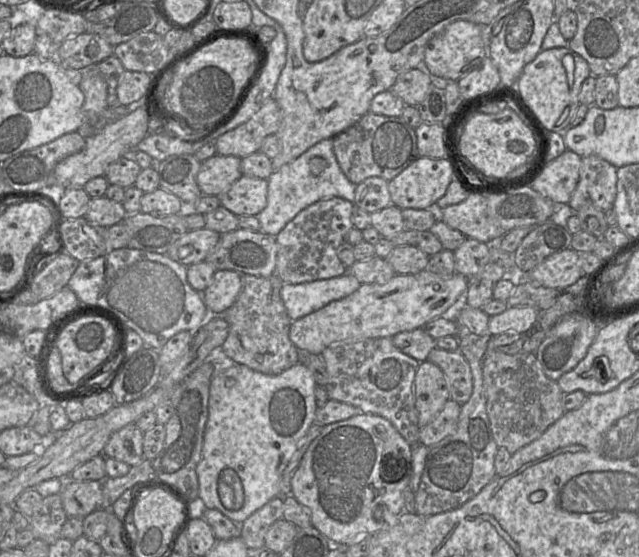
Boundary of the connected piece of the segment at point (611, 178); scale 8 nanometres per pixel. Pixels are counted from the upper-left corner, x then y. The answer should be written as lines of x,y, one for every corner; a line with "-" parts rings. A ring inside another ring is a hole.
596,155
582,157
579,180
568,202
572,210
593,204
605,211
613,207
616,193
617,168

